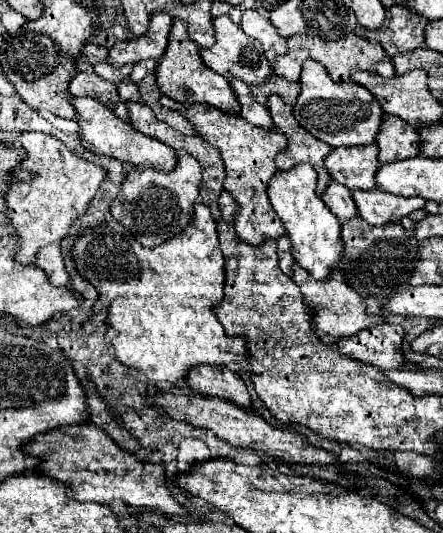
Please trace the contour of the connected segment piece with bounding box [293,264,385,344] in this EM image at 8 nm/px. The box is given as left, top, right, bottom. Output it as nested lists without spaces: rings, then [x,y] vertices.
[[[297,264],[293,266],[293,272],[295,272],[295,276],[293,276],[295,284],[301,288],[305,302],[315,312],[315,318],[313,318],[315,320],[315,332],[325,344],[335,344],[339,338],[355,336],[357,332],[361,332],[369,326],[385,324],[383,316],[365,312],[365,298],[347,286],[347,282],[343,280],[341,268],[335,266],[331,278],[327,278],[327,280],[313,280],[313,276],[309,276],[309,272]]]

